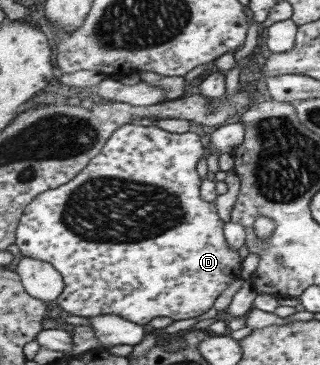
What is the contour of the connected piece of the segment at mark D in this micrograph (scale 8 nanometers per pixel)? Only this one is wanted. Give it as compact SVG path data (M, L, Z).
M129 123L118 128L109 137L100 155L94 157L89 166L75 179L57 189L42 193L28 205L18 225L16 245L24 257L52 263L61 272L65 280L65 289L58 297L57 303L69 319L85 321L91 317L99 317L99 315L119 315L139 325L150 324L156 317L171 317L175 321L193 319L193 317L207 313L211 307L214 307L221 293L227 291L237 279L241 279L243 257L237 248L233 248L228 242L228 237L224 232L226 223L219 217L217 203L205 201L205 198L201 197L202 179L199 177L197 165L204 156L205 145L201 145L201 137L197 131L170 133L155 126L155 123L150 126Z

